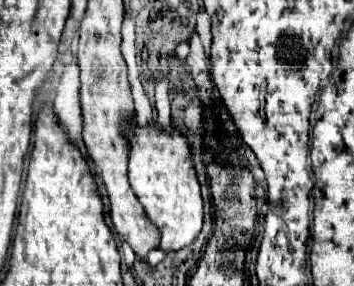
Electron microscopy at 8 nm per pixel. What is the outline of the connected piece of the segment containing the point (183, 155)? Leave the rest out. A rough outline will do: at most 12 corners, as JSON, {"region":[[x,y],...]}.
{"region":[[137,125],[129,183],[159,249],[201,233],[203,199],[189,143]]}

